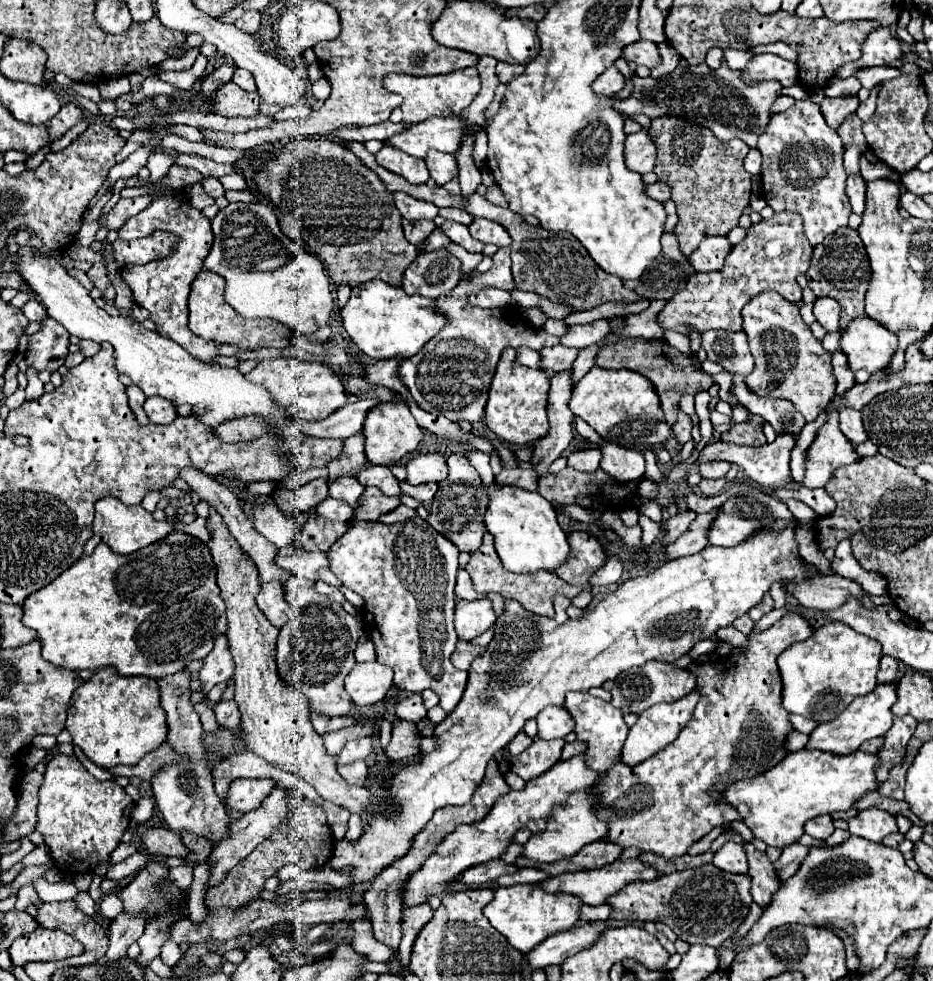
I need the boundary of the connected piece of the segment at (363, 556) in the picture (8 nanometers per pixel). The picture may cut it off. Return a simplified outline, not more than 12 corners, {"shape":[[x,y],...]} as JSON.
{"shape":[[352,520],[330,570],[396,688],[452,712],[458,548]]}

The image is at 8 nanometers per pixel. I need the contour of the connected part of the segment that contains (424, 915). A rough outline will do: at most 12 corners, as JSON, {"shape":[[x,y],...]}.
{"shape":[[428,902],[402,912],[402,964],[422,926],[430,922]]}

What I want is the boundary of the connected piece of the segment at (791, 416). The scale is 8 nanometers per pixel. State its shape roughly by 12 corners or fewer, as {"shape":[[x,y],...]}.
{"shape":[[732,376],[736,402],[770,424],[776,434],[798,440],[806,424],[786,400],[758,400]]}

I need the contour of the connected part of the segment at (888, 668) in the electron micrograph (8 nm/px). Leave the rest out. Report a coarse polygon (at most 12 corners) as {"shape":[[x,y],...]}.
{"shape":[[882,656],[878,682],[894,682],[898,674],[898,660]]}

